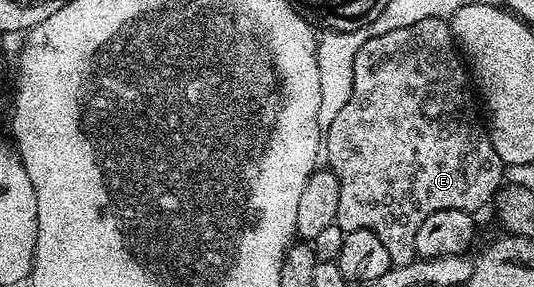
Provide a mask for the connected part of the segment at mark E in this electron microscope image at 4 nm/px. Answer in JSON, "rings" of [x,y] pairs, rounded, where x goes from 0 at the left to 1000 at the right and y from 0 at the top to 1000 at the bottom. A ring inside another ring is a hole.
{"rings":[[[790,66],[773,87],[758,87],[758,101],[736,101],[728,115],[713,115],[672,164],[661,213],[661,310],[654,324],[654,352],[646,352],[639,394],[631,394],[631,408],[624,408],[609,443],[609,568],[631,617],[635,648],[629,777],[640,787],[644,808],[697,805],[700,819],[713,826],[713,854],[721,854],[721,871],[728,878],[738,923],[766,923],[766,909],[781,899],[777,885],[781,798],[788,798],[788,770],[796,770],[796,756],[803,756],[813,735],[863,728],[890,742],[895,739],[895,721],[904,721],[910,707],[914,718],[921,704],[923,683],[944,634],[946,571],[927,540],[919,481],[912,474],[906,432],[901,425],[901,401],[886,341],[886,303],[878,286],[878,247],[854,167],[839,70]]]}

